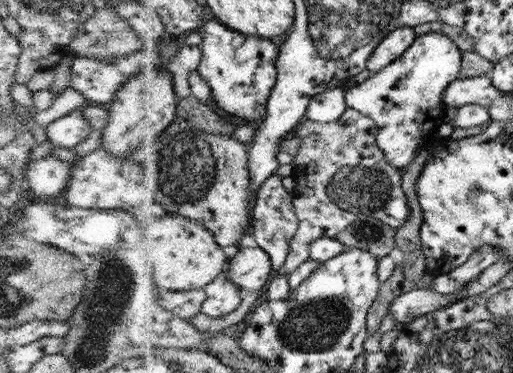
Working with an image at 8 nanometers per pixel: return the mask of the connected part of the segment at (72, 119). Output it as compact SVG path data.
M82 109L74 110L46 126L48 141L62 148L73 148L82 143L92 130Z

